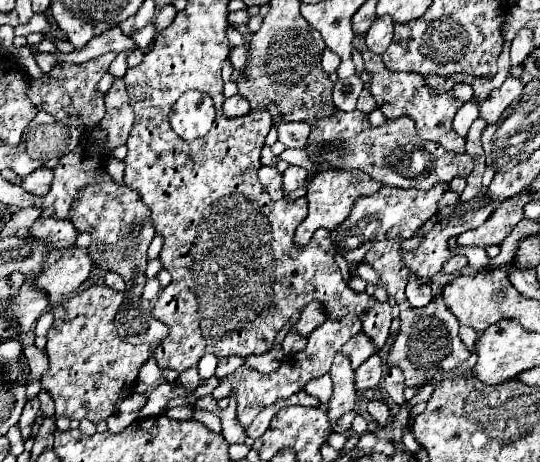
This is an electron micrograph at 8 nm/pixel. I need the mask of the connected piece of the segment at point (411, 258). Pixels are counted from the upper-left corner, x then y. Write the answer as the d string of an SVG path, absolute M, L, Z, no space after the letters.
M488 205L480 211L470 211L464 221L458 221L458 223L452 223L452 225L446 225L446 227L440 227L436 225L430 233L426 233L420 243L412 249L412 251L404 251L402 249L402 257L404 257L404 265L422 281L430 279L432 275L436 275L442 265L458 255L458 251L450 251L446 241L450 237L458 237L460 233L464 231L470 231L474 227L480 227L492 213L494 213L494 207L496 205Z

